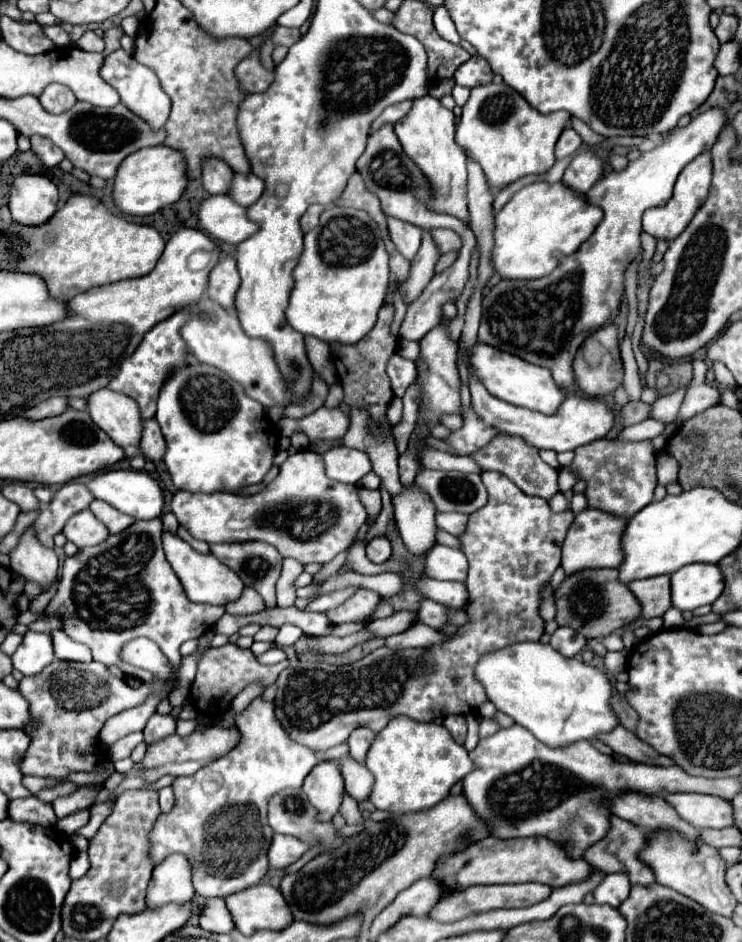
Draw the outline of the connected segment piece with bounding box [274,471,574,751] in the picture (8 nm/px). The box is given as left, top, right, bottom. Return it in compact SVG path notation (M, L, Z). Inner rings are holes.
M484 471L482 481L488 489L488 503L470 515L466 531L458 537L460 549L470 563L468 577L464 581L468 589L468 603L464 607L468 623L442 643L400 651L380 647L364 659L342 667L326 667L330 663L324 661L304 661L294 657L292 649L284 649L290 657L290 665L278 677L274 705L278 721L294 741L310 747L312 751L326 751L338 743L344 743L354 729L368 727L378 733L392 717L398 715L406 715L414 721L426 721L426 713L432 717L446 717L450 713L468 715L470 711L478 711L480 705L488 701L482 683L474 675L474 665L480 661L480 657L514 643L540 641L544 633L544 619L540 617L542 591L560 565L562 541L570 529L570 523L574 521L574 513L554 513L546 499L522 493L522 489L518 489L518 485L514 485L502 473Z

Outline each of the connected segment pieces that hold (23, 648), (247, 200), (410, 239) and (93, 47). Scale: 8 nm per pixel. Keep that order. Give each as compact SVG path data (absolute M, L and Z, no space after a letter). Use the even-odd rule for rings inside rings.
M28 631L12 655L14 669L18 669L22 675L36 675L50 665L50 661L54 661L54 645L48 633Z
M234 173L228 195L242 207L250 207L264 191L264 181L254 173Z
M388 217L388 231L390 231L390 237L392 237L396 249L400 251L400 255L404 255L408 261L412 261L420 247L422 229L418 229L416 225L406 225L404 221Z
M86 31L78 41L76 47L82 51L104 51L104 41L94 33L94 31Z

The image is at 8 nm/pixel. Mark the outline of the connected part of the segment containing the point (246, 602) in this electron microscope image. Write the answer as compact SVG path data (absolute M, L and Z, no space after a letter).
M244 589L242 597L238 601L234 601L234 605L228 605L226 611L228 613L238 613L238 615L250 615L250 613L258 613L262 611L266 605L262 601L262 597L258 597L258 593Z

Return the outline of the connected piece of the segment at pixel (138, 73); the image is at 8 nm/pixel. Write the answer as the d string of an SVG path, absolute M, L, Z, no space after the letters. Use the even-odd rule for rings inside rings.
M118 49L118 51L110 53L104 59L104 65L100 69L100 75L102 75L102 79L108 85L112 85L118 91L122 105L126 105L140 119L144 119L154 131L158 131L158 129L162 129L166 125L168 115L170 115L170 99L162 91L160 81L154 75L152 69L146 69L144 65L140 65L138 61L134 61L134 57L128 55L124 49Z

